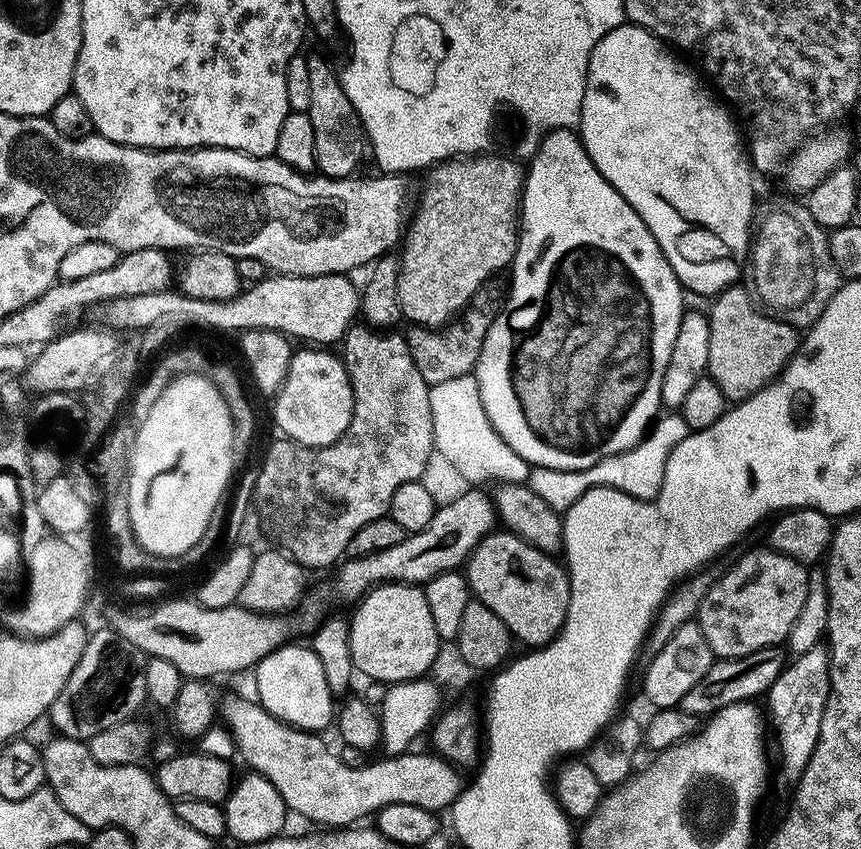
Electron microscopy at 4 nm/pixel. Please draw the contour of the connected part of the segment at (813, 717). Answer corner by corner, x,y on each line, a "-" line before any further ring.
819,646
804,656
797,656
785,667
784,673
774,682
771,692
766,697
768,708
772,711
770,724
776,727
780,735
780,772
789,786
800,783
806,766
820,741
822,734
822,718
826,714
826,706
832,689
832,657
827,647

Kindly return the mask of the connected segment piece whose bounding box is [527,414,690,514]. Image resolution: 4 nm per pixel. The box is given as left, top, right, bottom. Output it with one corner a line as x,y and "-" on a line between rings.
664,414
657,419
643,442
638,447
631,448
629,452
606,458
598,462
598,466
581,472
532,468
527,485
534,490
534,494
538,494
538,498
542,498
542,502
546,502
555,512
561,514
567,513
568,509
574,507
591,488
613,488
619,492
625,492
636,502
654,500
662,490
670,454
674,454
676,447
689,434
686,422
679,414

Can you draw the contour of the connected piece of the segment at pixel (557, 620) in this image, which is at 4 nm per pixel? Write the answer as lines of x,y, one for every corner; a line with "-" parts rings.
497,530
487,536
468,559
466,575
473,597
494,610
506,622
513,637
519,643
521,640
529,644
529,649
551,644
564,629
572,597
572,582
565,565
530,546
521,536
507,530

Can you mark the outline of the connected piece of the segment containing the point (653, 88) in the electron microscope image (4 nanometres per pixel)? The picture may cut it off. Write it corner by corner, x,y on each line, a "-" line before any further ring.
625,26
614,30
606,38
602,38
602,42
598,42
598,46
590,58
586,98
580,115
578,132
583,139
584,149
588,152
596,169
614,186
614,190
618,190
618,194
622,194
624,201
640,215
642,222
646,222
650,234
654,234
662,254
670,262
681,285
689,293
697,292
700,296
715,298
727,288
739,285
746,272
746,261
749,259
750,245
754,239
754,220
752,224
752,211
756,208
756,188
752,185
754,169
749,153
746,151
745,141
742,139
741,129
732,121
733,113
711,91
708,93
704,89
705,81
695,71
692,73
683,64
685,61
679,55
676,57
671,54
676,55
669,51
663,40
650,35
645,28

